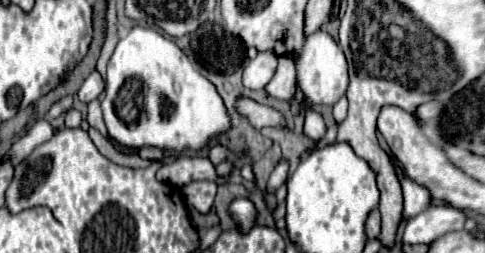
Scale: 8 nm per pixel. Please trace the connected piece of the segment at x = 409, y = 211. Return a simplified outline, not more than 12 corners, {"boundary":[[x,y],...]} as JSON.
{"boundary":[[390,156],[404,192],[404,218],[428,208],[428,190],[416,186]]}

